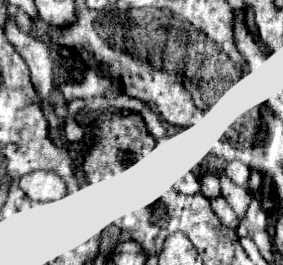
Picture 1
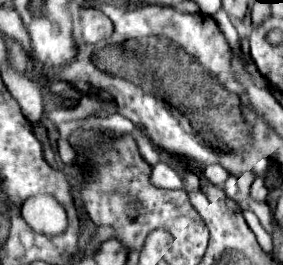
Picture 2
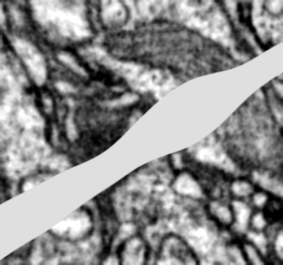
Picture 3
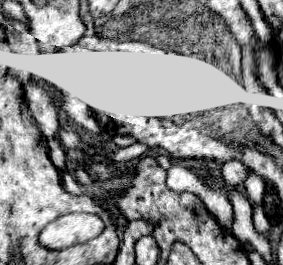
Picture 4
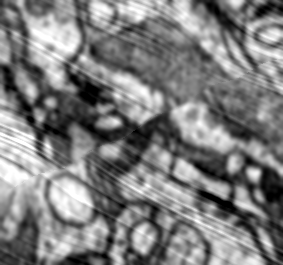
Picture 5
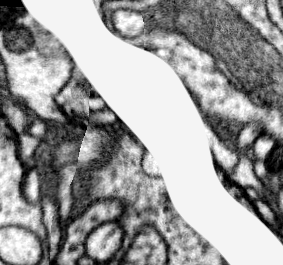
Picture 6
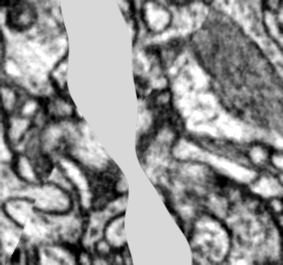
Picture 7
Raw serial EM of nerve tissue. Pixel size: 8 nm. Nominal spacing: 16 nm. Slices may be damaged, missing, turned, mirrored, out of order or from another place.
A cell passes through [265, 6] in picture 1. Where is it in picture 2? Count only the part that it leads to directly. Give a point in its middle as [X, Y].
[279, 64]

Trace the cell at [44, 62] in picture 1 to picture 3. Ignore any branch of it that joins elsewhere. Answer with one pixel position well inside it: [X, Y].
[32, 55]

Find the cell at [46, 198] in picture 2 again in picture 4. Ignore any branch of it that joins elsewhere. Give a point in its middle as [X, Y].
[76, 228]

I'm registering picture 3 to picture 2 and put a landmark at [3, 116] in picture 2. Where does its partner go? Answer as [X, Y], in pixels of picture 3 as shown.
[9, 80]

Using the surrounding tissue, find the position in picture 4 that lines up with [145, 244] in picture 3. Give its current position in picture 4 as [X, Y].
[155, 245]

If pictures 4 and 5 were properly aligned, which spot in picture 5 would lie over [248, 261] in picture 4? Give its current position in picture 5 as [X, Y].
[252, 234]

